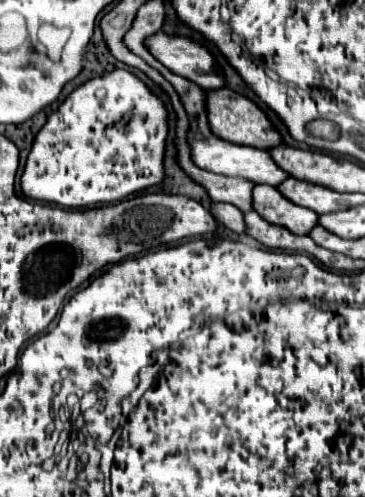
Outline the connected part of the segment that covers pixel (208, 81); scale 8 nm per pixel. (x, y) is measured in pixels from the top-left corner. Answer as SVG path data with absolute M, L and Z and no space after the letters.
M155 33L145 39L145 47L169 71L189 79L201 89L223 87L223 77L217 71L215 59L205 45L195 43L187 37L171 37L165 33Z

